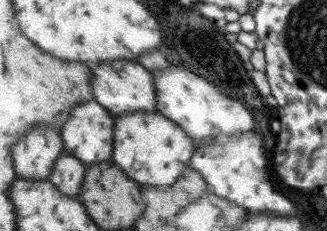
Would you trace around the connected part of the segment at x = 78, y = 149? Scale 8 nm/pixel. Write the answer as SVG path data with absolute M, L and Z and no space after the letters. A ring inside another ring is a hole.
M96 99L77 105L71 113L70 120L61 129L66 149L87 166L103 163L103 161L112 163L115 151L115 123L116 117Z

